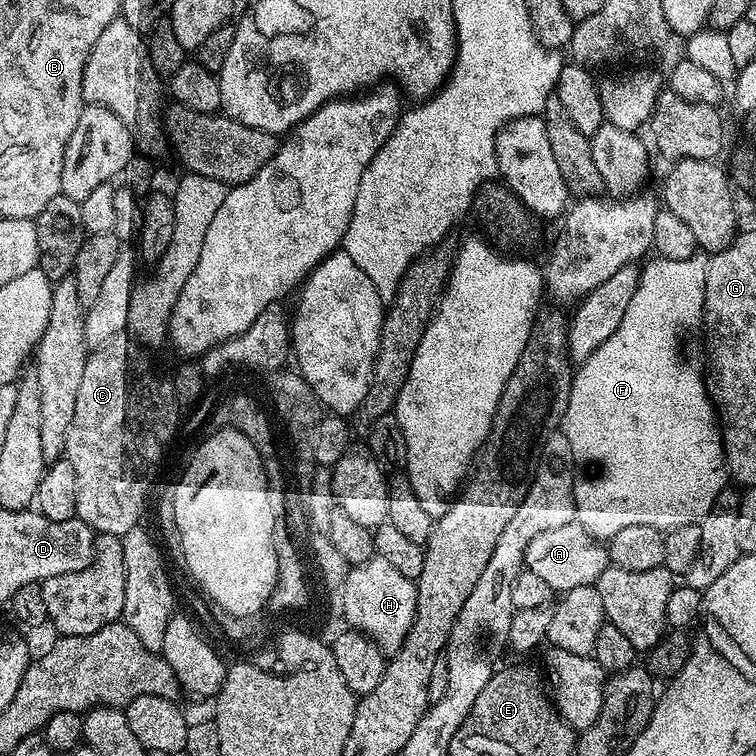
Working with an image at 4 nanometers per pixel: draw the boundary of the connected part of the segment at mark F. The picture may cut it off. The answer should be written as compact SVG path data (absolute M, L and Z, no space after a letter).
M697 254L690 258L662 258L656 256L649 259L648 265L643 265L640 268L640 281L638 286L634 290L634 298L630 298L630 306L626 306L626 314L622 318L622 322L618 322L618 330L614 330L614 334L610 334L610 338L606 338L606 342L602 342L602 346L598 346L598 350L594 350L594 354L590 354L590 358L583 361L575 369L572 378L572 389L570 390L570 398L568 399L568 405L564 411L564 418L562 421L562 430L566 434L566 442L570 442L570 450L572 451L572 457L576 463L576 477L574 478L574 502L576 503L576 520L580 523L591 536L596 537L601 542L607 542L611 540L614 534L618 534L618 530L626 530L626 526L654 526L661 530L671 530L674 528L686 526L687 524L699 524L703 520L706 514L710 514L710 510L716 505L716 499L718 494L726 486L726 465L724 463L724 437L722 435L721 425L718 423L718 412L712 402L712 397L708 391L708 385L706 383L706 376L703 371L700 372L692 364L680 364L680 356L676 353L676 335L679 332L687 330L691 324L699 325L704 319L704 291L706 290L706 270L708 269L709 257L704 254Z

